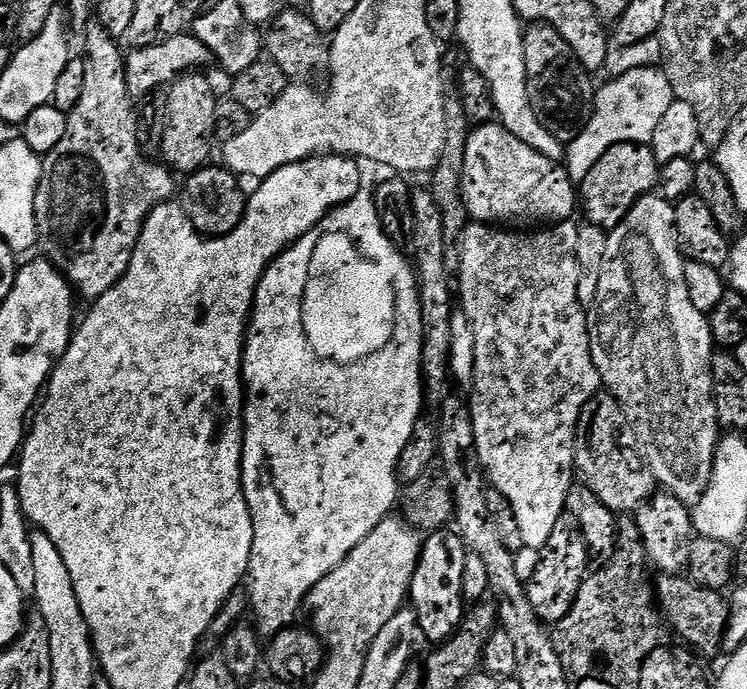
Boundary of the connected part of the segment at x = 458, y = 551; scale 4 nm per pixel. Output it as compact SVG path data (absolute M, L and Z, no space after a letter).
M452 530L433 532L423 541L420 561L414 570L410 607L416 614L418 632L421 637L433 640L439 646L450 639L461 627L466 603L463 597L463 572L465 550L461 537Z

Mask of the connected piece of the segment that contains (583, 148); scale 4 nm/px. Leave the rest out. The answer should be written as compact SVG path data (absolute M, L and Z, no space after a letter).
M656 66L632 69L609 81L601 92L599 89L595 93L592 115L589 116L587 124L575 133L576 141L567 145L566 167L571 177L578 174L584 179L594 162L598 162L598 158L602 158L602 154L606 154L610 146L622 142L651 142L663 115L674 101L670 82Z

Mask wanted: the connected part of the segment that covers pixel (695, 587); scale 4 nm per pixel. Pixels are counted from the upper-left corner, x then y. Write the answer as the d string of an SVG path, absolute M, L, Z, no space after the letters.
M684 574L661 575L659 579L654 584L654 596L669 629L673 633L677 632L685 640L681 641L697 653L705 652L708 656L714 655L716 651L719 653L724 642L724 632L727 630L729 597L723 591L704 588Z

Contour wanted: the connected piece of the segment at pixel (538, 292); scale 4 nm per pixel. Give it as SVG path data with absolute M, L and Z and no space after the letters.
M479 222L469 223L468 227L464 230L464 238L460 245L460 271L458 273L458 279L460 279L460 288L458 284L458 300L462 305L465 314L468 316L468 320L472 325L474 332L474 374L473 374L473 386L470 389L470 407L472 414L472 422L474 428L474 438L476 439L476 452L480 459L480 467L483 469L483 474L486 477L487 483L491 487L496 488L505 496L506 501L510 502L510 506L514 510L514 518L517 519L518 527L522 532L522 542L525 549L541 550L547 544L547 539L554 533L556 527L562 524L562 519L565 515L565 508L567 506L567 496L574 487L574 473L576 471L576 427L580 421L580 415L582 410L587 404L592 401L593 398L601 391L602 381L600 379L600 372L596 368L596 363L592 357L592 341L593 337L590 335L590 322L588 326L588 316L584 313L584 308L580 305L580 290L582 291L582 265L579 262L578 254L578 234L579 227L575 223L565 222L562 224L553 224L545 227L543 230L501 230L496 226L489 226Z

